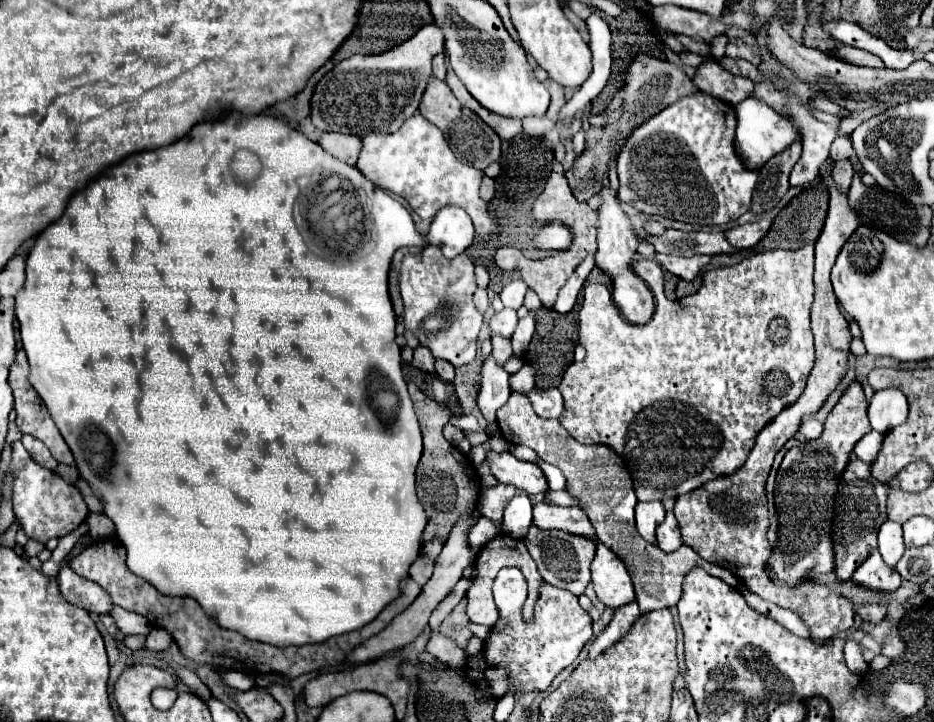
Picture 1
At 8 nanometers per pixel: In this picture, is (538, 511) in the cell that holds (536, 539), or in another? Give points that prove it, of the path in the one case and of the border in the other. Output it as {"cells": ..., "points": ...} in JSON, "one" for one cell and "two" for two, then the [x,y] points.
{"cells":"two","points":[[532,524],[535,524],[535,526],[538,526],[542,529],[562,530],[565,532],[570,532],[571,534],[586,536],[590,539],[595,540]]}

